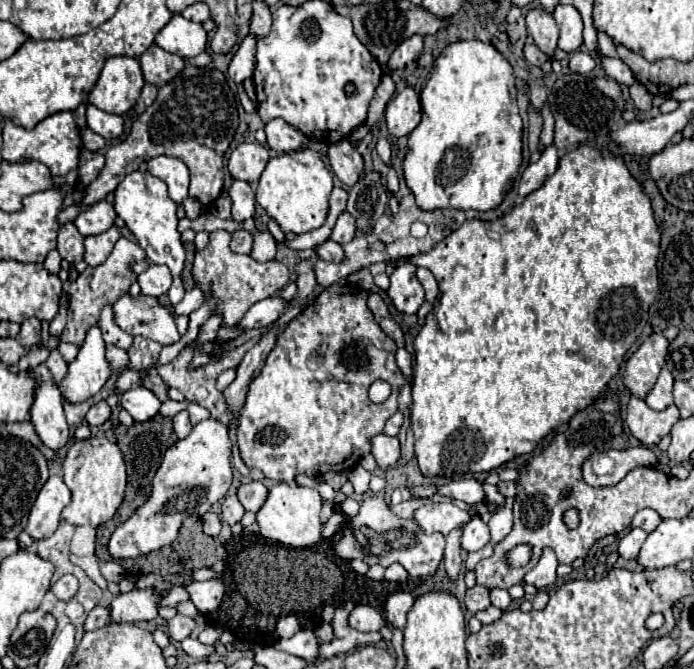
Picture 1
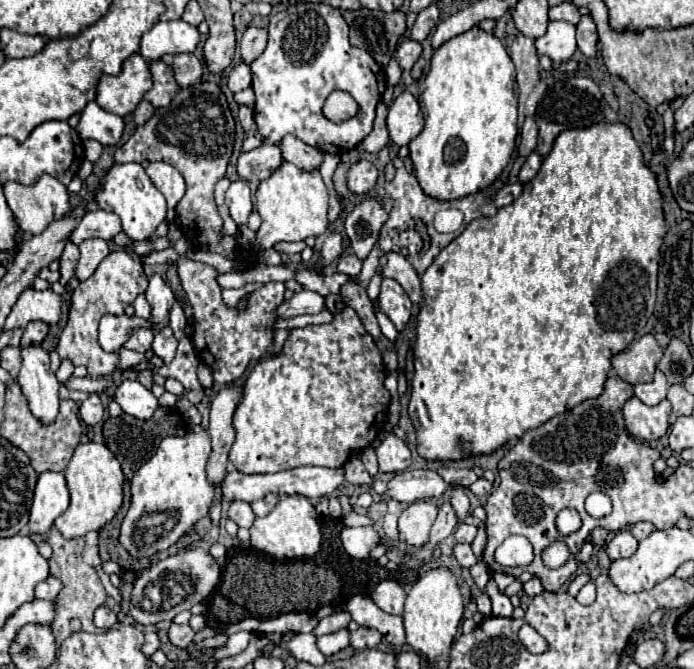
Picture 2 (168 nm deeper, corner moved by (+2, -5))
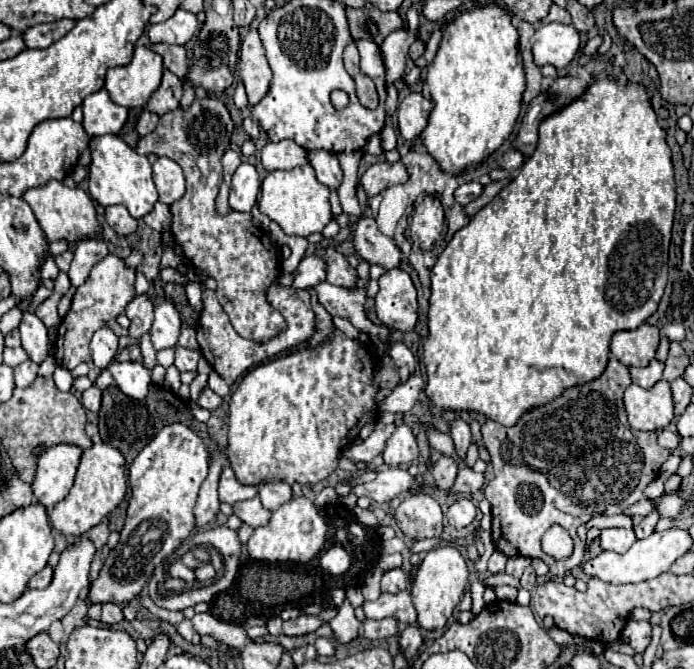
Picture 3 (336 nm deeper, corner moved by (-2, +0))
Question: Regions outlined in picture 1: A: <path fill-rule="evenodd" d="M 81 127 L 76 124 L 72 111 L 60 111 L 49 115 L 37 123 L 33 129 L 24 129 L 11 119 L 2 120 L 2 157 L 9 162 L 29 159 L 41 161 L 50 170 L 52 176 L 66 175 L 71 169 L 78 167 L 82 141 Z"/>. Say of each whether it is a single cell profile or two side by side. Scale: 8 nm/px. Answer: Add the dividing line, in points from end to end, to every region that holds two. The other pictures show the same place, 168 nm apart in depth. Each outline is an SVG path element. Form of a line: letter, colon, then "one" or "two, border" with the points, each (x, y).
A: one

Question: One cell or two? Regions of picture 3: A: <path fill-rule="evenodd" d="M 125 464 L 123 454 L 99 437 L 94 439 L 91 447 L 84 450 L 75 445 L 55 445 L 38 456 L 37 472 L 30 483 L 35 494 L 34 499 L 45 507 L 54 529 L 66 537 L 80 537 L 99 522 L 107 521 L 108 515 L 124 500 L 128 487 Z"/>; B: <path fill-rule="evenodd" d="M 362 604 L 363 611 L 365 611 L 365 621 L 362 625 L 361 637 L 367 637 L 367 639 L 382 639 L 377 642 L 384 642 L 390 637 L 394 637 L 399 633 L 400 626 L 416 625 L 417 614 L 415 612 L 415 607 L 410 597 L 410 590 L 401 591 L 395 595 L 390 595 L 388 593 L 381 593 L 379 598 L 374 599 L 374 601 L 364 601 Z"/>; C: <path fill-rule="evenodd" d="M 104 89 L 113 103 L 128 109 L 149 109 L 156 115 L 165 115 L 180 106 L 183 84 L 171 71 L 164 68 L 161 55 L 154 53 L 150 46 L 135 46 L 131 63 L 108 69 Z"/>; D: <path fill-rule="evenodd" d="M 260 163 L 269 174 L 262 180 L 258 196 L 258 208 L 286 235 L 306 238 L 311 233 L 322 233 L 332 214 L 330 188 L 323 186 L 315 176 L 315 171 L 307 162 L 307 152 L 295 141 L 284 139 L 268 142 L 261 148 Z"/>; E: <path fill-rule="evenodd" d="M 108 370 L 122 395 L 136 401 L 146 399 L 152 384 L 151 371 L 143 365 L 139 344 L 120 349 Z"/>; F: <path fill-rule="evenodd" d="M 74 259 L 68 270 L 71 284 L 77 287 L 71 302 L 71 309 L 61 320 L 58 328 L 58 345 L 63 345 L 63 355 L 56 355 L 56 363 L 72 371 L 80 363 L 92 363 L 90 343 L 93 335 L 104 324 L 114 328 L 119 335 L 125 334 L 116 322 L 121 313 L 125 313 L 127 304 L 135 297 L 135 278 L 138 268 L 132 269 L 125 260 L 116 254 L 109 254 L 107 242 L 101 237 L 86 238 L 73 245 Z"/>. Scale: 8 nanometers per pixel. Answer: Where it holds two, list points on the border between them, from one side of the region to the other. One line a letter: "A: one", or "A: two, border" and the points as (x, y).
A: two, border (82, 450), (71, 488), (48, 512)
B: two, border (367, 619), (393, 617), (400, 625)
C: two, border (164, 68), (161, 73), (160, 82), (147, 99), (145, 106)
D: two, border (307, 162), (292, 168), (276, 169), (269, 172)
E: two, border (115, 361), (129, 361), (142, 363)
F: two, border (108, 254), (90, 269), (86, 279), (77, 287)

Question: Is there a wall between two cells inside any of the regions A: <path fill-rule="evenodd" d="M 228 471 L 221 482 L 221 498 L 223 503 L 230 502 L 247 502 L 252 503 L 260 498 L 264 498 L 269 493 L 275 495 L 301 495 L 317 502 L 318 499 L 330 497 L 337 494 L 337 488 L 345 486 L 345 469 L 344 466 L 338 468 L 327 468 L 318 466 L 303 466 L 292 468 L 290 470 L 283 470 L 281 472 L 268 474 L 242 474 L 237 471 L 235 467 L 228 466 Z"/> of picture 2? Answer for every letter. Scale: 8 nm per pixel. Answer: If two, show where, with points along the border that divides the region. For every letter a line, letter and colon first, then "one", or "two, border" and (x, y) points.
A: one

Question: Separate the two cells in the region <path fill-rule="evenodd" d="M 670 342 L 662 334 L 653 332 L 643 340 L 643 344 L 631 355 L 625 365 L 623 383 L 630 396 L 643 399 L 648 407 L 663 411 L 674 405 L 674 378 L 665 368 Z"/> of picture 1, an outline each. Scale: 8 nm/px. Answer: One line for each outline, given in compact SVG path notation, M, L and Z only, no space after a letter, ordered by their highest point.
M653 332L631 355L625 365L623 383L630 396L646 399L666 366L670 342L662 334Z
M665 367L651 389L649 395L644 399L648 407L655 411L663 411L666 407L674 405L674 378L673 374Z

